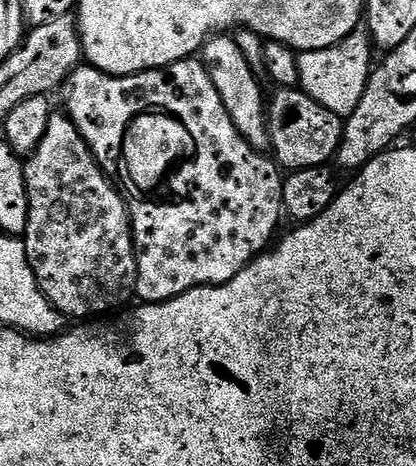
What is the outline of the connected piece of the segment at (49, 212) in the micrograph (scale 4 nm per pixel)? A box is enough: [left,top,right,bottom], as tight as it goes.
[21,111,137,318]

